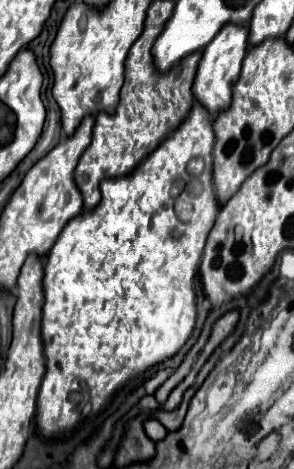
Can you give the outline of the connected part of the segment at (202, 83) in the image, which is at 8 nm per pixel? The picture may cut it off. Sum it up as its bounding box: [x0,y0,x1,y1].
[192,24,248,116]

